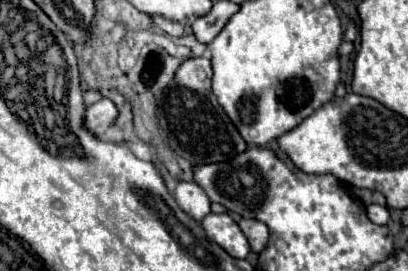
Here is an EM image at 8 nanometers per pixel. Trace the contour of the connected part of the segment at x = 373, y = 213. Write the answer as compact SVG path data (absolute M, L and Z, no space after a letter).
M369 204L367 206L367 216L373 224L387 224L389 222L389 210L377 204Z

